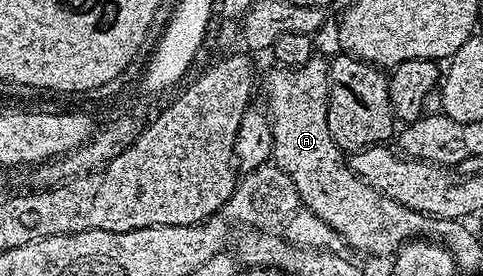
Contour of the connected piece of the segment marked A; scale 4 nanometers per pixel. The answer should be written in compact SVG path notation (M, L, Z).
M319 54L312 55L309 62L300 68L272 67L272 72L264 78L267 87L266 111L273 121L274 153L273 162L286 176L290 176L293 186L297 186L300 205L306 211L312 212L324 225L327 224L348 244L359 252L372 252L375 256L390 257L404 243L405 238L411 238L415 231L425 223L424 217L408 208L399 208L399 232L387 233L387 216L383 213L384 197L374 188L370 188L364 180L359 179L351 171L351 165L345 159L345 154L333 142L327 125L327 69L328 61L322 60Z

